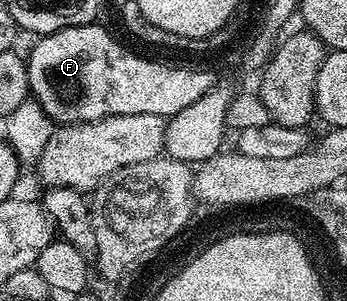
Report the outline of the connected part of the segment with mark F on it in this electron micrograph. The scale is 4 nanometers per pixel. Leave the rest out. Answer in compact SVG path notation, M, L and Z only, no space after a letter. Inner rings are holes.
M94 22L55 31L52 35L37 38L32 52L27 52L31 98L42 105L53 124L93 123L106 117L130 113L154 113L171 117L186 109L186 105L194 105L198 97L212 90L212 71L195 71L192 67L171 67L168 63L155 63L152 59L143 59L142 56L127 51L106 28L100 26L99 22Z

